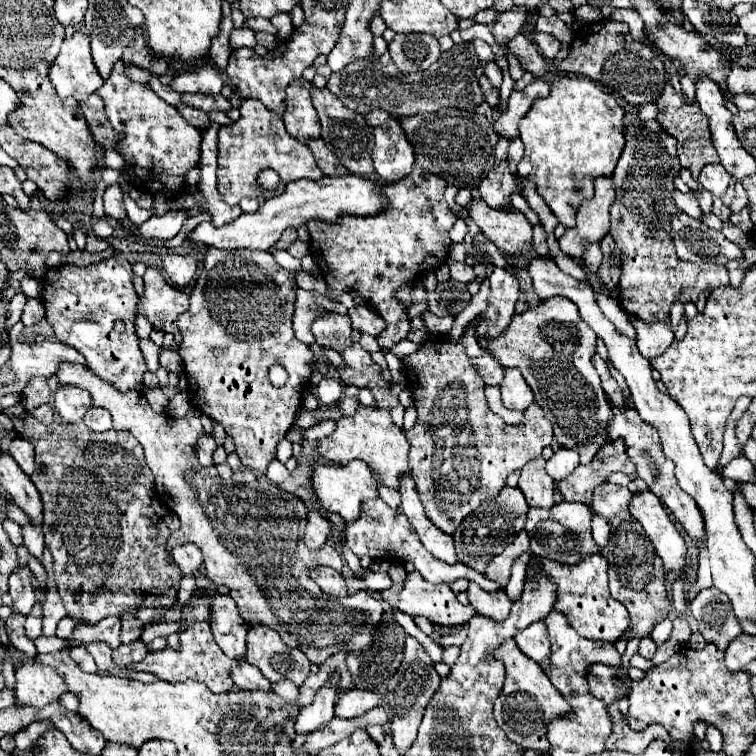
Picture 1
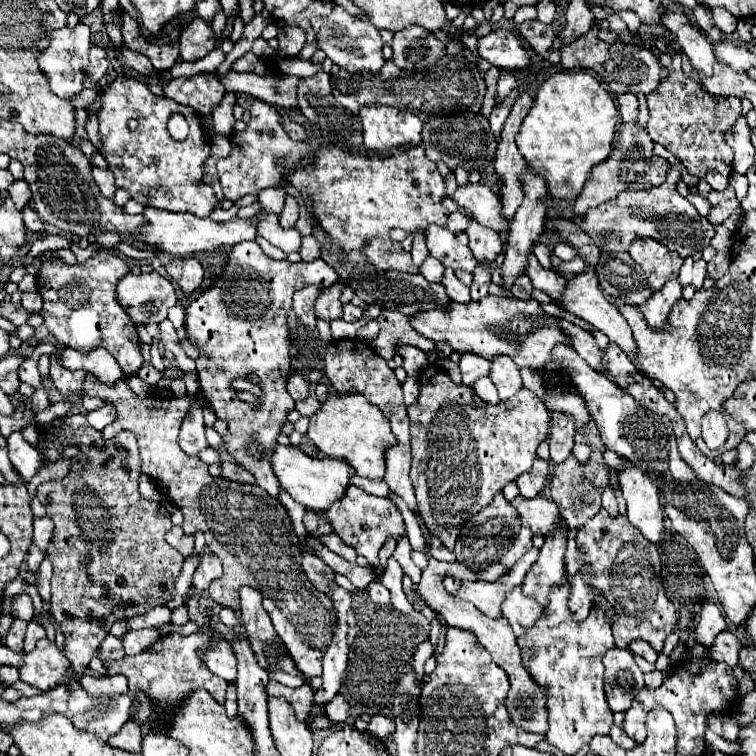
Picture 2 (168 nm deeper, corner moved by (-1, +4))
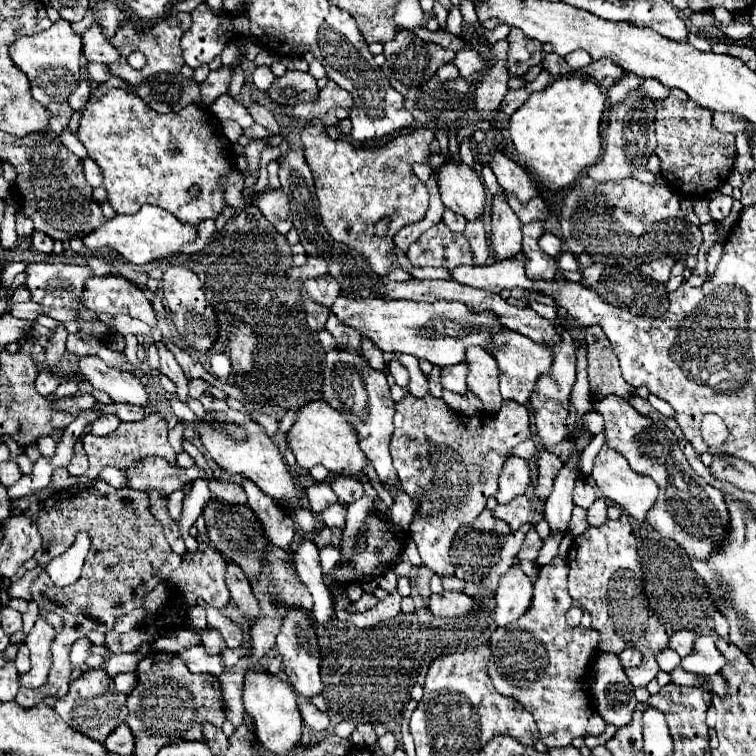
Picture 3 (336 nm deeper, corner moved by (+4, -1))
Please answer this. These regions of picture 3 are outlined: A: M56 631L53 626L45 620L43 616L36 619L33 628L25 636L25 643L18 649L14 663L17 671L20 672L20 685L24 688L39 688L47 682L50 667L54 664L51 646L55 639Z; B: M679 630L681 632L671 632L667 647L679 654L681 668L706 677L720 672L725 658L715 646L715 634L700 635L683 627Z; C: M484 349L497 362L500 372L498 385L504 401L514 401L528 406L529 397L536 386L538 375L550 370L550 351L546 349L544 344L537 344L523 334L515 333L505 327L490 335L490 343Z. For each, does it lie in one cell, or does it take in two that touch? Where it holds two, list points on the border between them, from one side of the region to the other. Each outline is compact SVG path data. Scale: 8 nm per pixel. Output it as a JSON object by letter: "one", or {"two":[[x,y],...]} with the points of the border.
{"A":{"two":[[24,644],[28,647],[30,668],[20,675]]},"B":{"two":[[699,634],[695,638],[689,653],[681,658]]},"C":"one"}

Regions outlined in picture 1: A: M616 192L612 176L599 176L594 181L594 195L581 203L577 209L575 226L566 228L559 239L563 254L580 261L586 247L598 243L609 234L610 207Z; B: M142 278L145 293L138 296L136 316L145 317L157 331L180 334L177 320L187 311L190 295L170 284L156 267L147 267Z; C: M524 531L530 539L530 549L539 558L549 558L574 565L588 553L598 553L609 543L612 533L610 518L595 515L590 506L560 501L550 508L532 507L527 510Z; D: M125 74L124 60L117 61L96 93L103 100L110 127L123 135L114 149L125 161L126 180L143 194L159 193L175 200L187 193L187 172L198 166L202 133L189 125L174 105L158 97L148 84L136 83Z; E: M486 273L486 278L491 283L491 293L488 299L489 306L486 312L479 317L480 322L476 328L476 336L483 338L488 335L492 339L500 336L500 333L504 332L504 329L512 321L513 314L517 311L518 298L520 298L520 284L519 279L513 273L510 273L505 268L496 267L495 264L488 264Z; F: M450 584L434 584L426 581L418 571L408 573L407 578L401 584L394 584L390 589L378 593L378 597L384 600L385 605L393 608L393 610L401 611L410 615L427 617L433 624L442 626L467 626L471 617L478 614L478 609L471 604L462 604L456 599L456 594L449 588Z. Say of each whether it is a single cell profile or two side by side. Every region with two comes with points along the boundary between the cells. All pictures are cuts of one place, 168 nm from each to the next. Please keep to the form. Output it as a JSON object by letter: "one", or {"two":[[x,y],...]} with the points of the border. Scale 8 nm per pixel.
{"A":"one","B":"one","C":{"two":[[595,515],[590,519],[590,529],[594,542],[600,547]]},"D":"one","E":"one","F":"one"}

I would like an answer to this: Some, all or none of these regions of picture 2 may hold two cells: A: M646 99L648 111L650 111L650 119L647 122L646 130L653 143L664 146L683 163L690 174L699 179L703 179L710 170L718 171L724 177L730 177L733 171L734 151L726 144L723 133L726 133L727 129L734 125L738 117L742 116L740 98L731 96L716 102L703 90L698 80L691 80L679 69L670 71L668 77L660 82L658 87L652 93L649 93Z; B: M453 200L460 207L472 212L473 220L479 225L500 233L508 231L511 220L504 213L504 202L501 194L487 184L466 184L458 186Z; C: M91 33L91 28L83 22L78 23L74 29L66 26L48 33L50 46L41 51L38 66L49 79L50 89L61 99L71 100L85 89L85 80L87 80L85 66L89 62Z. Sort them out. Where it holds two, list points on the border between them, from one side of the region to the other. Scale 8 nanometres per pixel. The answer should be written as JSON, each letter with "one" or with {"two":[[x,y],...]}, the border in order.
{"A":"one","B":"one","C":"one"}

